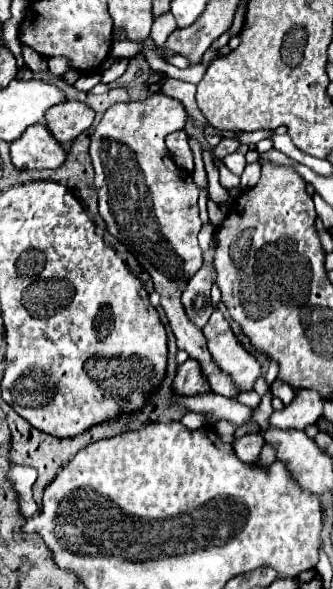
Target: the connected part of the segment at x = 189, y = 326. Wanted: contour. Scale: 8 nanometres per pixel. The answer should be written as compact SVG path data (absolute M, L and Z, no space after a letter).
M162 93L148 95L144 101L114 103L104 113L90 137L90 159L96 171L100 217L106 221L108 231L124 243L150 273L154 289L160 295L160 305L164 307L168 323L176 335L178 349L188 351L188 355L202 365L214 393L234 397L238 391L232 387L230 377L218 371L212 363L202 329L188 319L180 301L188 279L202 265L202 251L196 241L202 227L198 213L198 187L194 185L192 175L174 163L164 145L166 135L182 129L184 123L184 105Z

